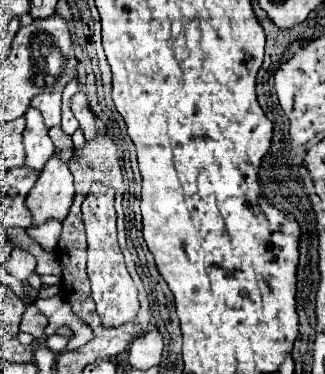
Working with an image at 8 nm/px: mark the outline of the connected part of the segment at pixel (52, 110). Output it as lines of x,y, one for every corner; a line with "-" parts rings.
54,91
54,93
36,95
30,105
42,113
44,123
50,129
50,127
60,125
60,103
62,103
62,93

